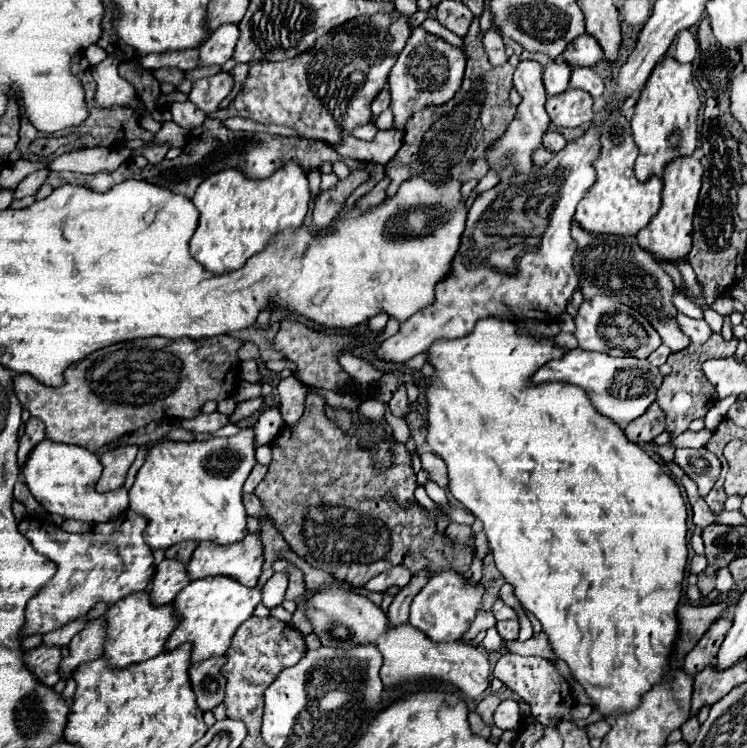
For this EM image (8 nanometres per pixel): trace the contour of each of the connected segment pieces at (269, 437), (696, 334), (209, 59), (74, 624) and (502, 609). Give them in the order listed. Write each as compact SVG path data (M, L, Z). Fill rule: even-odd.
M269 407L257 417L257 421L249 429L255 433L257 445L271 445L283 431L283 427L285 427L285 421L283 421L279 409Z
M677 313L677 323L679 323L681 331L691 339L693 345L699 345L699 343L707 341L709 335L711 335L711 329L703 319L697 321L697 319L691 319L691 317L683 315L683 313Z
M223 23L219 29L211 33L211 37L199 49L203 65L221 65L229 61L233 57L237 41L239 41L239 25Z
M79 617L79 619L73 619L73 621L69 621L67 625L63 625L61 629L55 629L55 631L51 631L51 633L47 633L45 637L43 637L43 643L47 643L47 645L59 645L59 647L67 647L69 645L69 641L85 627L85 623L87 623L87 617Z
M501 599L495 601L495 605L493 605L491 611L493 611L493 615L495 615L497 621L501 621L501 619L515 619L515 621L517 621L517 619L519 619L517 613L515 613L505 601L501 601Z

